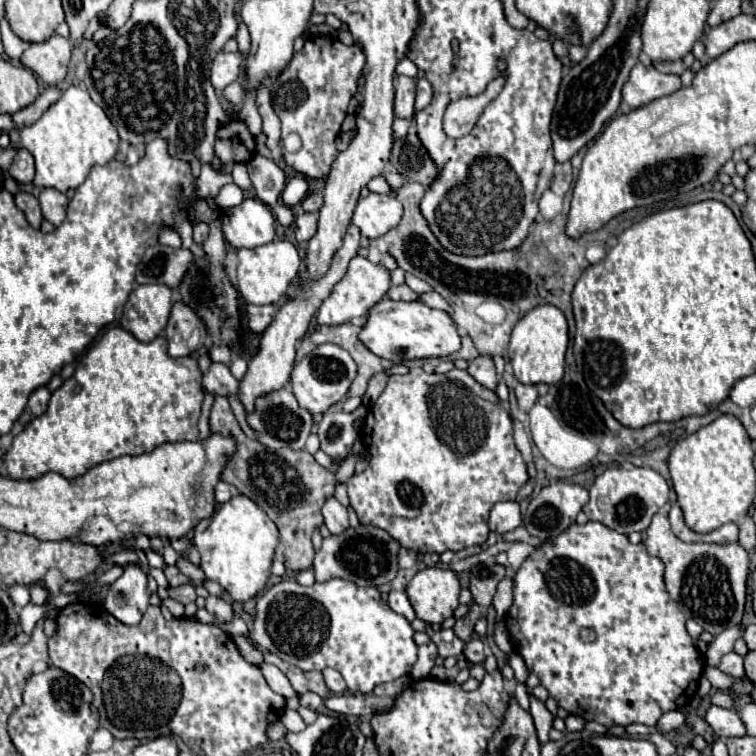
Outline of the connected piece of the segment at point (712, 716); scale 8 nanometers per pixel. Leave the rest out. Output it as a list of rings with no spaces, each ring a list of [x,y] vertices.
[[[710,706],[706,712],[706,722],[710,728],[722,738],[722,736],[744,736],[746,728],[734,708],[720,708],[720,706]]]

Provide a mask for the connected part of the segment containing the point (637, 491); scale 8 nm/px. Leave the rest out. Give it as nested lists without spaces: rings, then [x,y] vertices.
[[[608,468],[604,470],[592,484],[590,488],[590,502],[584,506],[584,514],[588,520],[600,522],[620,534],[630,534],[630,532],[642,532],[650,526],[652,516],[664,508],[668,502],[668,484],[666,480],[652,468]]]

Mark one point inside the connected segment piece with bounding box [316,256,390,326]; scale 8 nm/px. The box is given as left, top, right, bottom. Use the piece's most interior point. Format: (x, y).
(365, 283)

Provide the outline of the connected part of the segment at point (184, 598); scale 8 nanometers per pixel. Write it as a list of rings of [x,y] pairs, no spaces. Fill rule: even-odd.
[[[186,582],[186,584],[178,586],[178,588],[170,588],[170,598],[178,600],[178,602],[182,602],[182,604],[188,604],[188,602],[196,600],[196,588],[194,588],[194,584],[190,584],[190,582]]]

